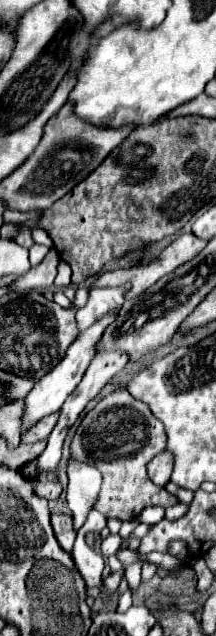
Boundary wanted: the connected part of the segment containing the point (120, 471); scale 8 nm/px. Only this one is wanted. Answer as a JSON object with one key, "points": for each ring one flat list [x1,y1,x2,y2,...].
{"points":[[128,389,110,393,90,413,86,413,72,439,72,457,98,467,104,477,94,509,108,519,130,521,148,505,160,505,164,509,176,505,176,497,164,487,154,485,146,475,146,463,154,455,166,451,166,439,164,425,152,415,148,405,134,399]]}

